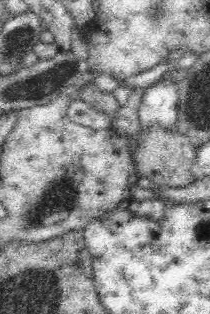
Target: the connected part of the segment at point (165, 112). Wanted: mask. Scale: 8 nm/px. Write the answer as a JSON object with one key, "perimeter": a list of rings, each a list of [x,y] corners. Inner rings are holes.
{"perimeter":[[[161,76],[147,87],[141,98],[137,111],[141,130],[148,130],[151,126],[161,126],[165,130],[175,127],[178,101],[177,84],[169,76]]]}

